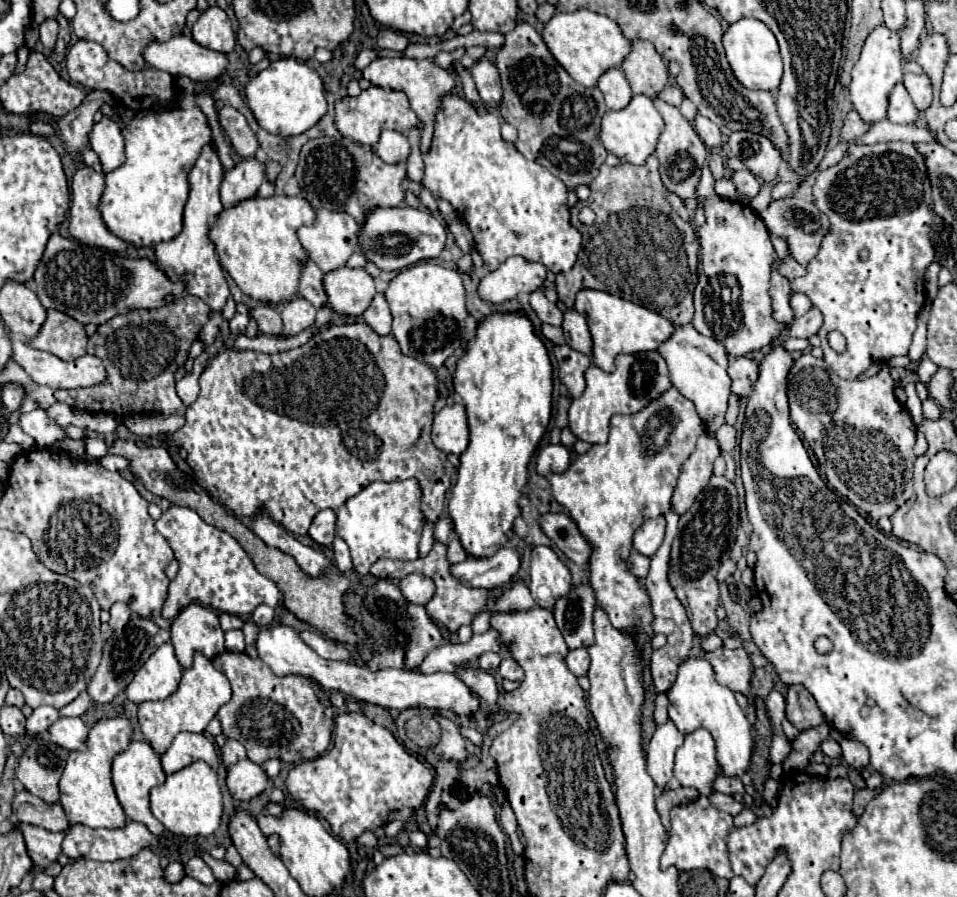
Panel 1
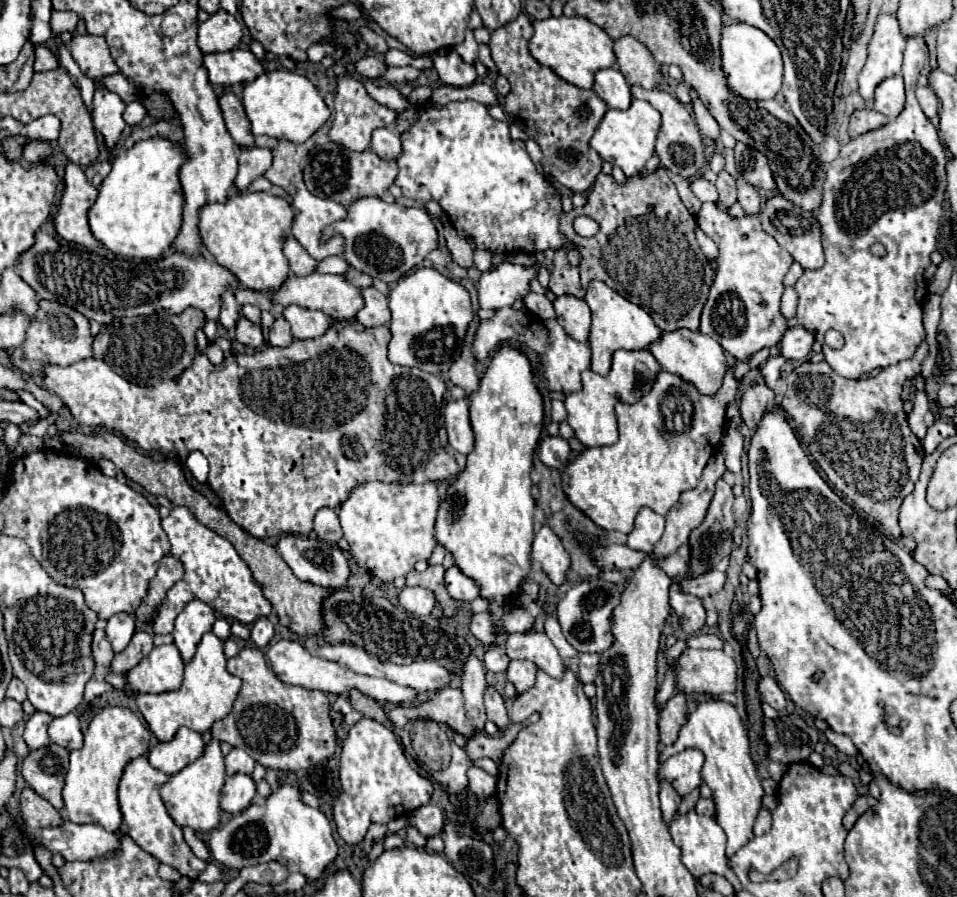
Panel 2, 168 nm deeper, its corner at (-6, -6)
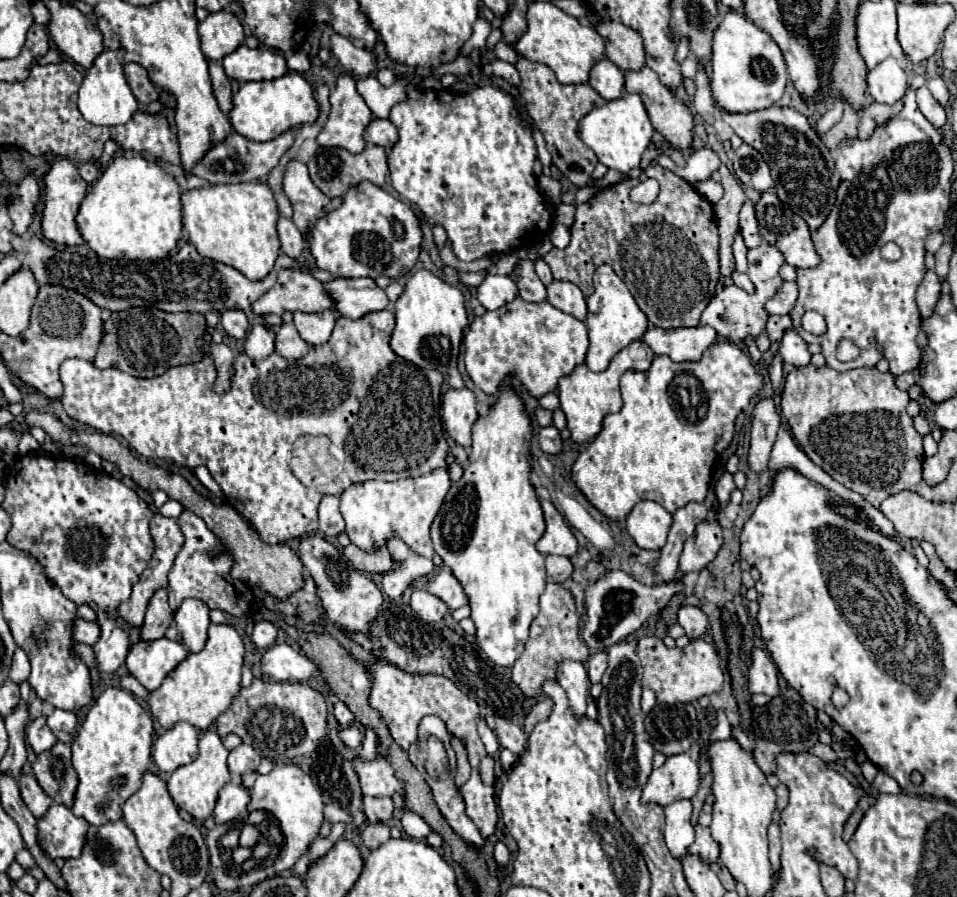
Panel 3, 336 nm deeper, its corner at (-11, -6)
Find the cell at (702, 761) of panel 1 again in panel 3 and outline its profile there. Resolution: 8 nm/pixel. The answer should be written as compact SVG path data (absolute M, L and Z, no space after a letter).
M689 753L669 757L659 769L653 769L647 785L643 787L641 803L667 807L677 799L691 799L699 789L697 761Z

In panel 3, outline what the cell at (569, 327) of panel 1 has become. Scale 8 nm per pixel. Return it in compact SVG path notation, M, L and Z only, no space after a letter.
M553 279L547 285L547 301L553 307L557 307L557 309L581 319L581 321L587 315L587 303L585 303L585 297L583 297L581 289L573 283L569 283L569 281Z

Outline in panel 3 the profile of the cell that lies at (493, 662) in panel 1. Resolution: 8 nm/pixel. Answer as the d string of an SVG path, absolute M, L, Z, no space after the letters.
M503 389L497 405L489 409L485 417L475 421L469 467L463 471L461 481L451 485L431 525L435 553L453 571L467 595L471 619L477 627L477 643L483 653L501 667L513 667L513 663L521 657L529 637L529 625L539 611L539 595L545 591L545 557L535 549L535 543L545 533L545 519L535 489L529 481L529 441L531 421L523 403L511 389Z

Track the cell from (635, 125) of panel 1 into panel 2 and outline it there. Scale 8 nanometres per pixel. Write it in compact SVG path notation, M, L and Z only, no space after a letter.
M634 99L628 111L618 109L606 111L590 145L600 153L604 161L612 163L614 167L620 167L626 177L632 177L638 175L646 167L646 161L654 155L654 143L658 133L660 133L660 113L650 103Z

